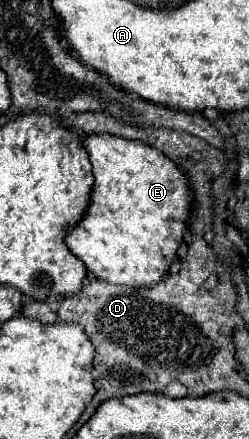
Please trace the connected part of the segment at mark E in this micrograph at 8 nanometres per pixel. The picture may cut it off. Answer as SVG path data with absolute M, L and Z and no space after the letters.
M91 134L83 138L83 146L89 152L93 164L95 186L91 194L89 212L83 220L69 230L67 248L85 262L87 270L99 280L109 284L125 284L133 288L149 288L161 282L171 262L177 258L177 250L189 228L195 194L189 190L189 178L177 168L173 160L143 142L117 138L111 134Z

